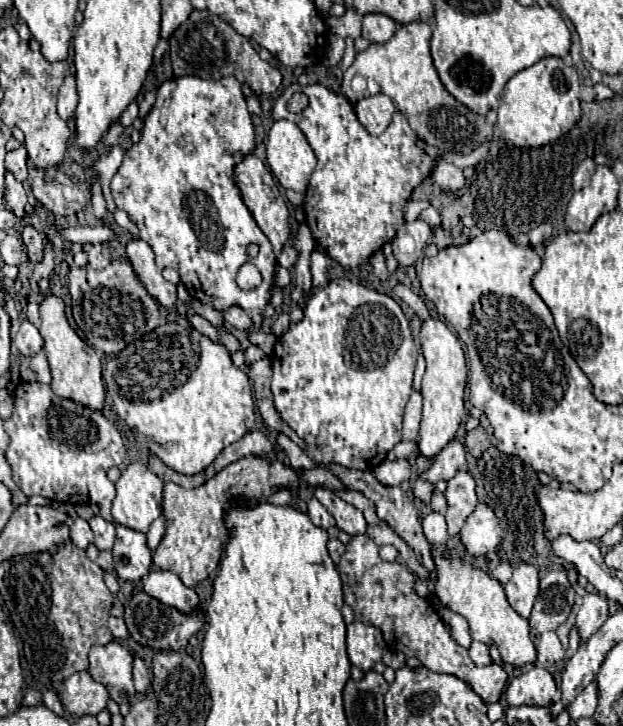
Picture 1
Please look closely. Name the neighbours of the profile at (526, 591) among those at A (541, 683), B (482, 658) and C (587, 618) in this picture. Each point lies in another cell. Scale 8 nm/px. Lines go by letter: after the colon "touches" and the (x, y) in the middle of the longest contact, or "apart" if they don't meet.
A: apart
B: apart
C: apart

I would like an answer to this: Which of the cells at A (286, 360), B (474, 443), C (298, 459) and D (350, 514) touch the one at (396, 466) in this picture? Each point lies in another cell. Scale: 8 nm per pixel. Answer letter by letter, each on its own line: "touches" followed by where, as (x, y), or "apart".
A: touches (380, 463)
B: apart
C: apart
D: apart

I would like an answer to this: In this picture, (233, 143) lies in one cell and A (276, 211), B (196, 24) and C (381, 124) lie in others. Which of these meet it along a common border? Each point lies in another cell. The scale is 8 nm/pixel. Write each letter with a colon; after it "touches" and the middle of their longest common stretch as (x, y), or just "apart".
A: touches (247, 206)
B: touches (210, 78)
C: apart

